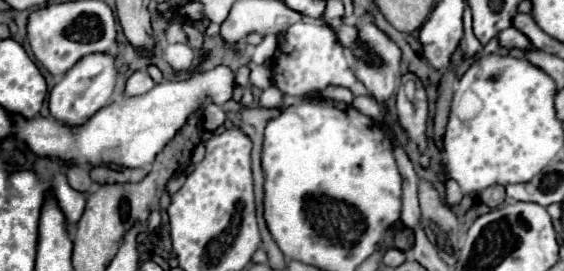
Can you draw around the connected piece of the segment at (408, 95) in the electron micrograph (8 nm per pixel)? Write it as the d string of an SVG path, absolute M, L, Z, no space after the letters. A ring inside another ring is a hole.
M405 74L401 76L401 88L397 96L397 116L407 134L417 142L423 152L425 142L425 122L427 122L427 96L425 88L417 76Z

